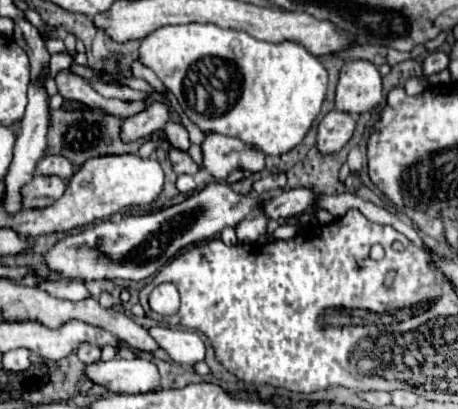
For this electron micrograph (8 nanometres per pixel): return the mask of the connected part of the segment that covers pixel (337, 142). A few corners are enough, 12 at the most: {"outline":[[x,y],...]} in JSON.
{"outline":[[338,110],[328,112],[316,134],[320,154],[340,152],[356,120]]}

